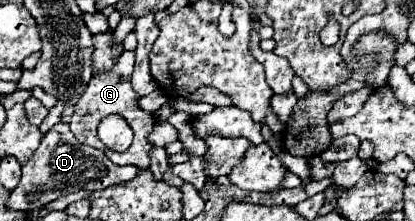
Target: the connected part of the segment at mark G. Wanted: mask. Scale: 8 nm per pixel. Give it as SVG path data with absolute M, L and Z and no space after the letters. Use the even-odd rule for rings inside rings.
M123 51L123 53L115 59L115 65L113 65L109 71L103 71L103 73L93 75L93 79L89 81L85 93L81 95L81 99L79 99L77 105L75 105L75 113L73 113L69 125L71 125L73 135L79 139L79 143L91 145L91 147L103 151L115 165L135 165L135 167L139 167L139 169L149 169L149 161L151 161L151 159L149 159L149 153L151 153L151 149L153 149L153 143L149 141L149 133L153 131L157 119L155 119L155 115L145 113L145 111L141 111L141 109L137 107L137 93L135 93L133 87L131 87L133 63L135 63L135 53ZM107 115L121 115L121 117L129 123L129 127L133 129L133 133L135 133L131 147L129 147L127 151L123 151L123 153L117 153L117 151L105 147L105 145L99 141L99 137L97 137L97 125L99 125L99 121L101 121L103 117L107 117Z

